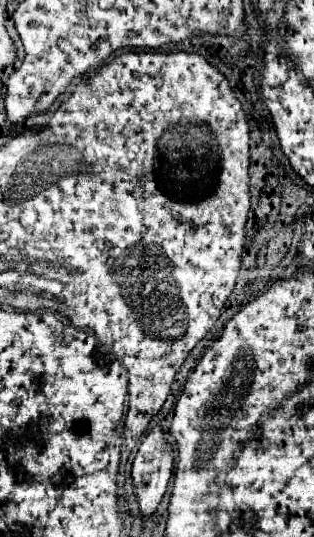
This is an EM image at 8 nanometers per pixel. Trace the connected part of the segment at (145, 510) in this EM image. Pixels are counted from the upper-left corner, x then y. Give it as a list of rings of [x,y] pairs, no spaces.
[[[156,425],[142,441],[132,463],[132,495],[138,501],[138,511],[142,517],[150,517],[166,493],[174,465],[172,455],[174,453],[166,441],[166,435],[160,425]]]

